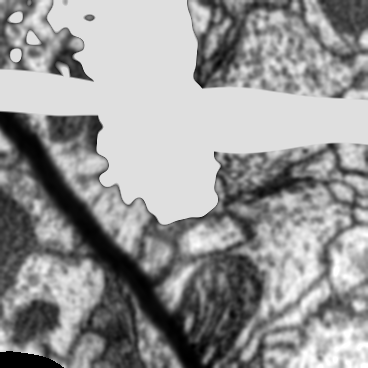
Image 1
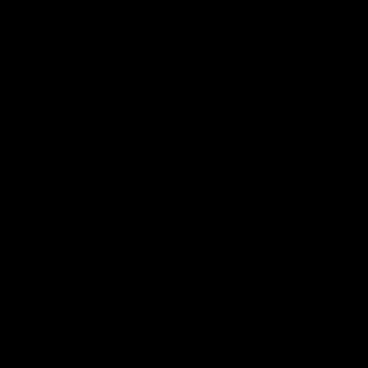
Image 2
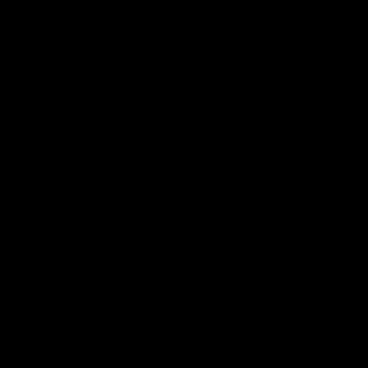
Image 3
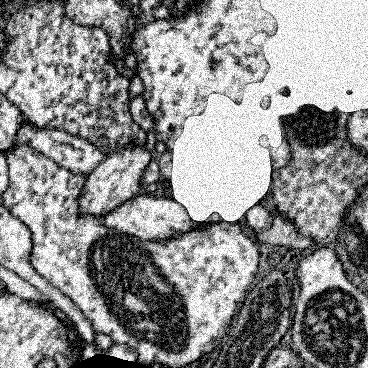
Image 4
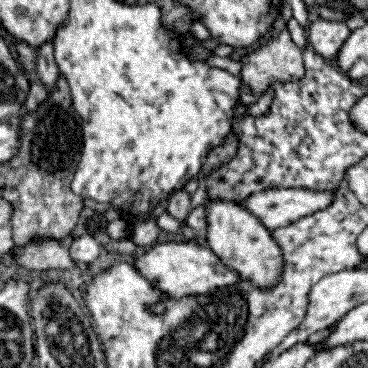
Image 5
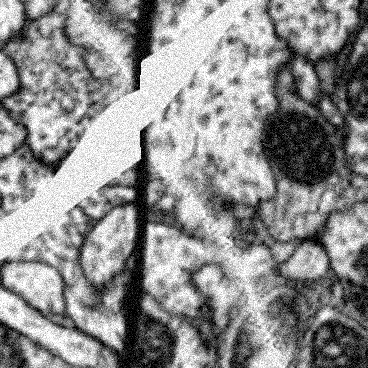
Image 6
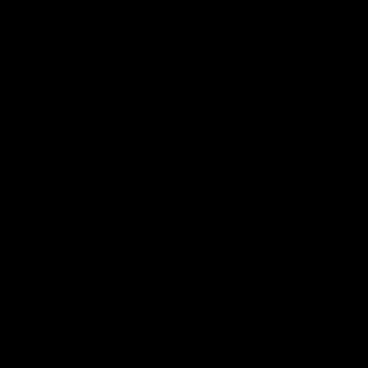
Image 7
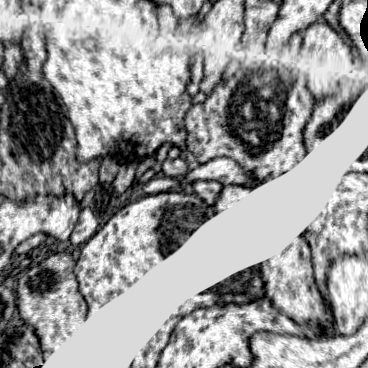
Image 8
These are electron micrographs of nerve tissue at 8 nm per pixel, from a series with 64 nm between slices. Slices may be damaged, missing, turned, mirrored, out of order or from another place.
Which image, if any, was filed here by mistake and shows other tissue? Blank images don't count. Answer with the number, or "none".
none

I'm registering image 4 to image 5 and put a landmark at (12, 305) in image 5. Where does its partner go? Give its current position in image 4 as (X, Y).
(322, 284)

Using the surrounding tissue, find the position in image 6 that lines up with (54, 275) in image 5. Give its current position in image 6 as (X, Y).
(283, 288)

